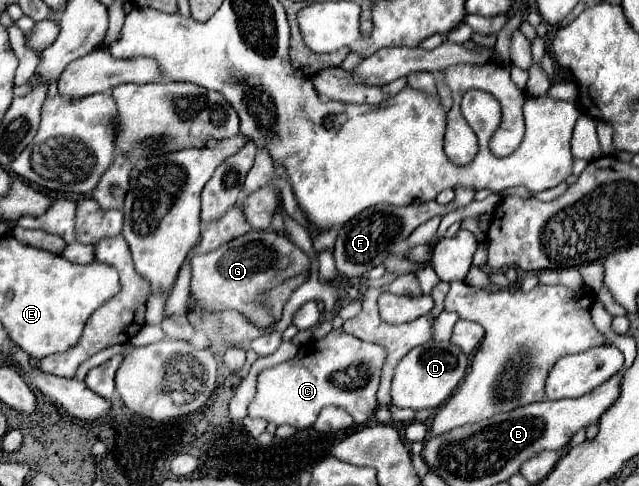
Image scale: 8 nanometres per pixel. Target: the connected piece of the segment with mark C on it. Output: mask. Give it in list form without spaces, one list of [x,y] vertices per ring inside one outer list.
[[[331,330],[323,340],[315,340],[303,348],[293,360],[267,368],[257,378],[257,394],[249,404],[251,418],[263,418],[277,426],[289,424],[309,428],[315,424],[325,406],[345,408],[357,424],[367,422],[377,408],[377,388],[381,368],[385,364],[385,348],[363,342],[345,330]]]

